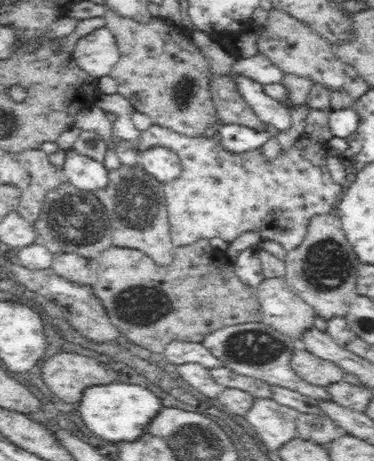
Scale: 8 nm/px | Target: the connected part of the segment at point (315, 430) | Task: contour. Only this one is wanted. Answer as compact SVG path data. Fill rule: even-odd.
M299 413L296 420L297 436L303 440L325 445L345 435L344 428L337 426L327 415Z

